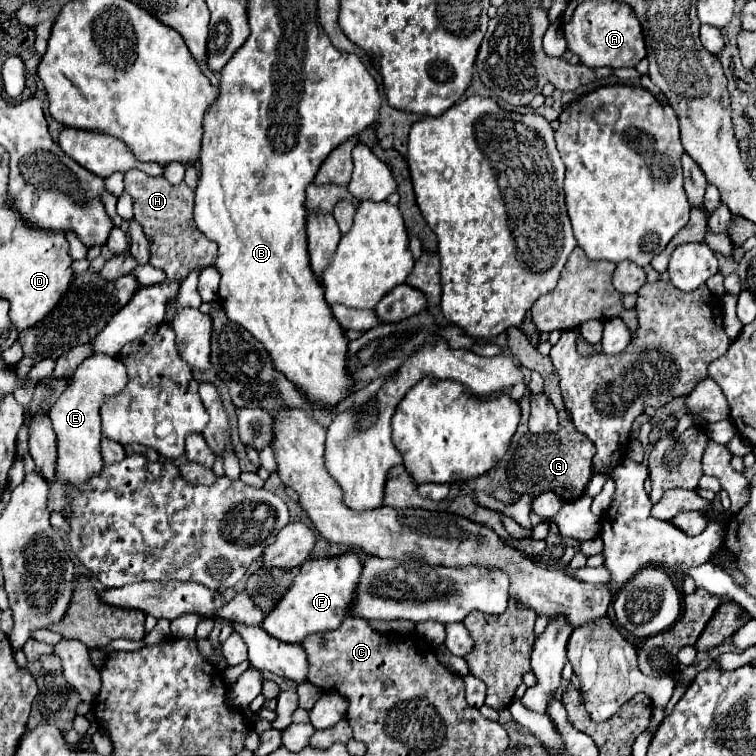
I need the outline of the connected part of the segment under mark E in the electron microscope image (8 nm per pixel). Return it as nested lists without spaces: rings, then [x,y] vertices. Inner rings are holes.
[[[95,353],[87,357],[73,373],[69,387],[57,397],[53,407],[49,409],[49,419],[57,433],[59,455],[57,455],[57,479],[83,485],[87,477],[99,473],[103,467],[99,439],[101,439],[101,417],[99,405],[127,385],[127,369],[117,357],[109,357],[103,353]]]

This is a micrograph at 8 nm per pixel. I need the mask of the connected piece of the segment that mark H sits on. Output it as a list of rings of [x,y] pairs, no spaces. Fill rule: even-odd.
[[[131,169],[125,173],[125,191],[133,199],[133,217],[135,217],[135,221],[139,221],[139,225],[145,231],[147,241],[151,243],[149,263],[153,267],[165,271],[165,275],[173,281],[183,281],[189,275],[189,271],[193,271],[195,267],[209,267],[215,263],[217,245],[215,245],[215,241],[209,241],[203,233],[199,233],[199,229],[193,221],[193,191],[185,183],[171,185],[165,177],[149,177],[143,171]]]

